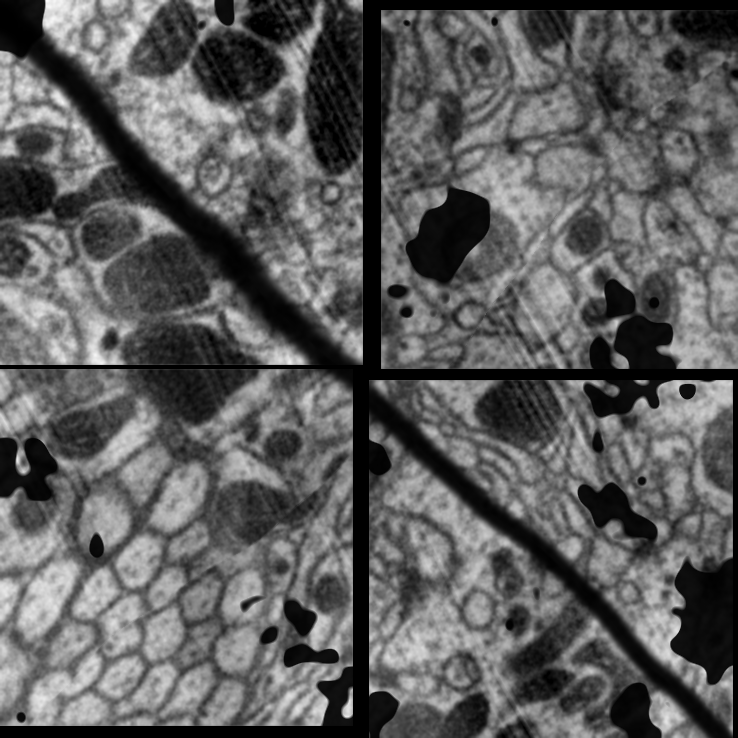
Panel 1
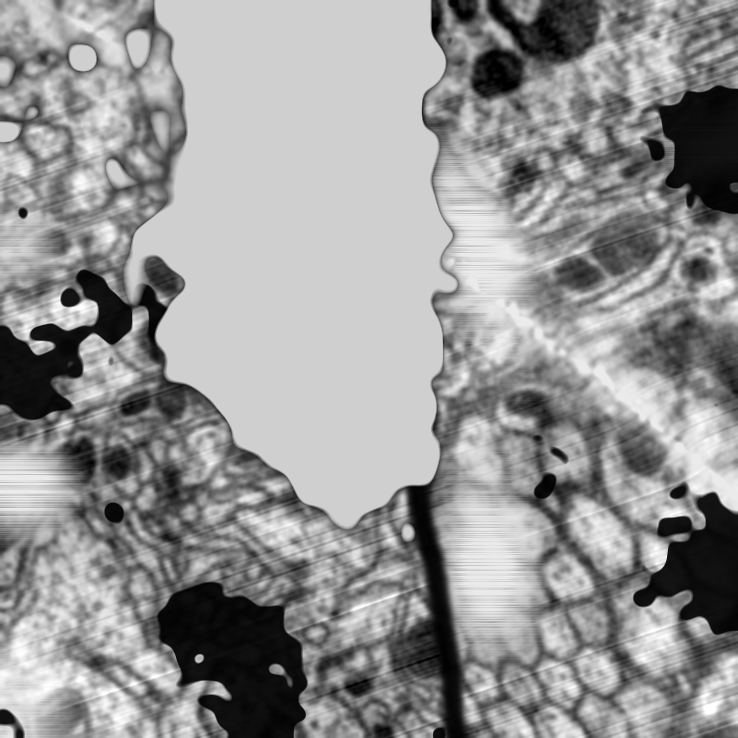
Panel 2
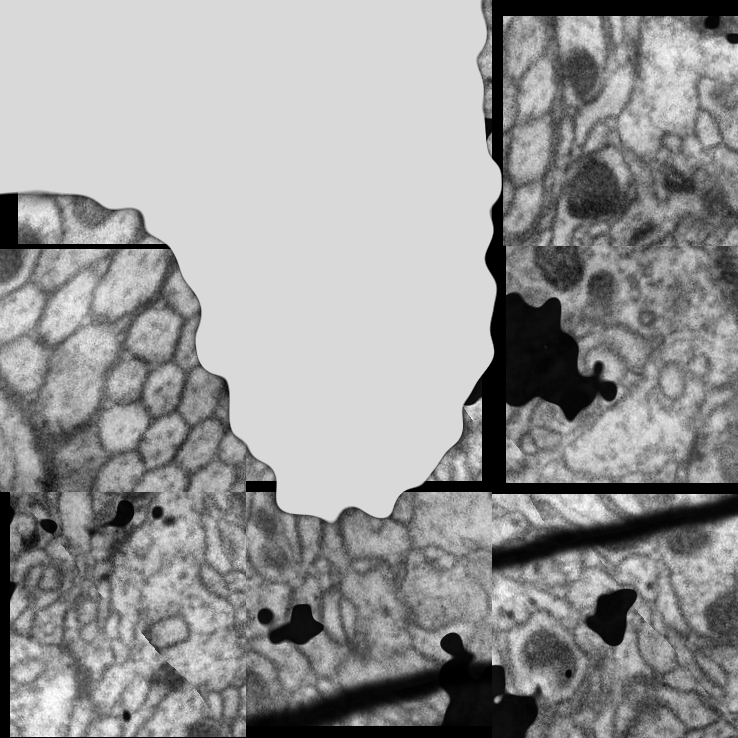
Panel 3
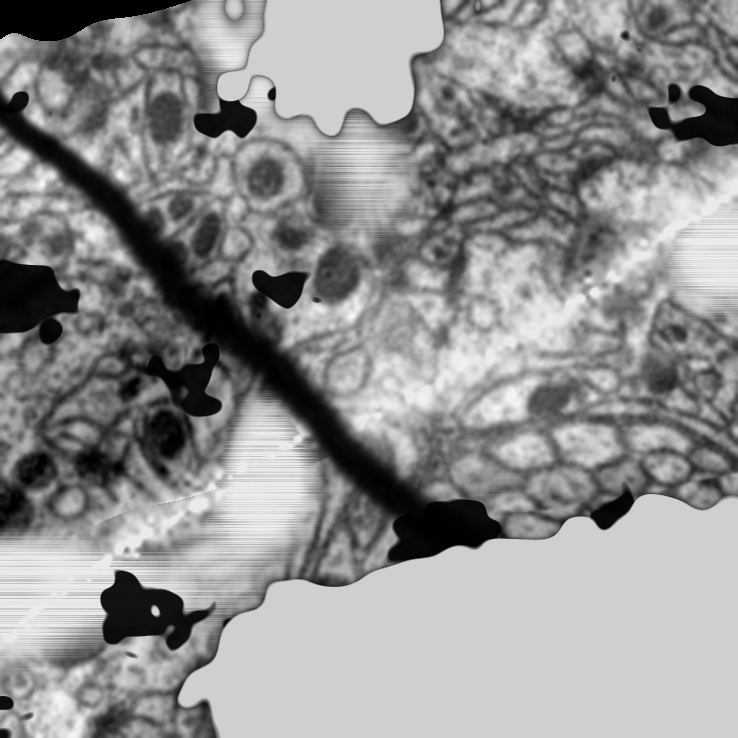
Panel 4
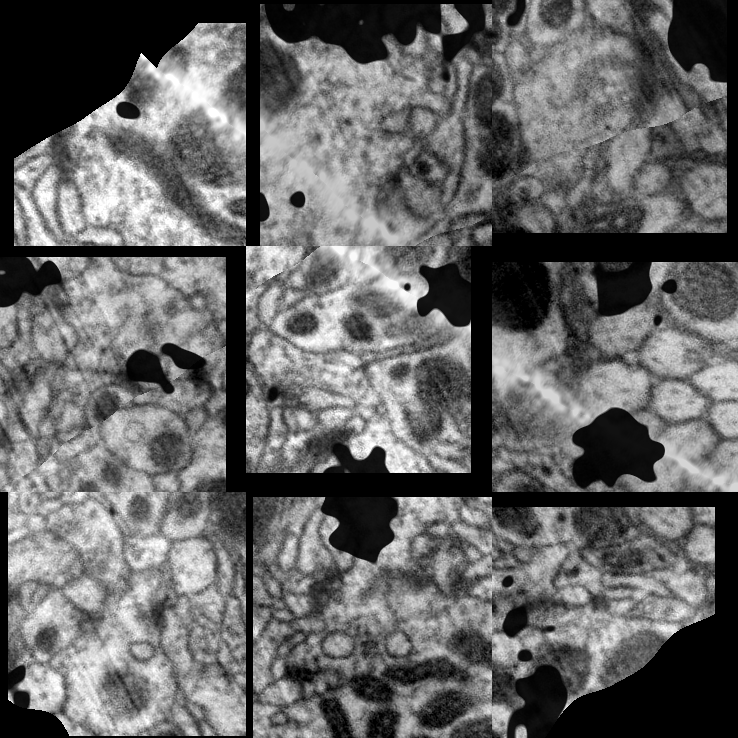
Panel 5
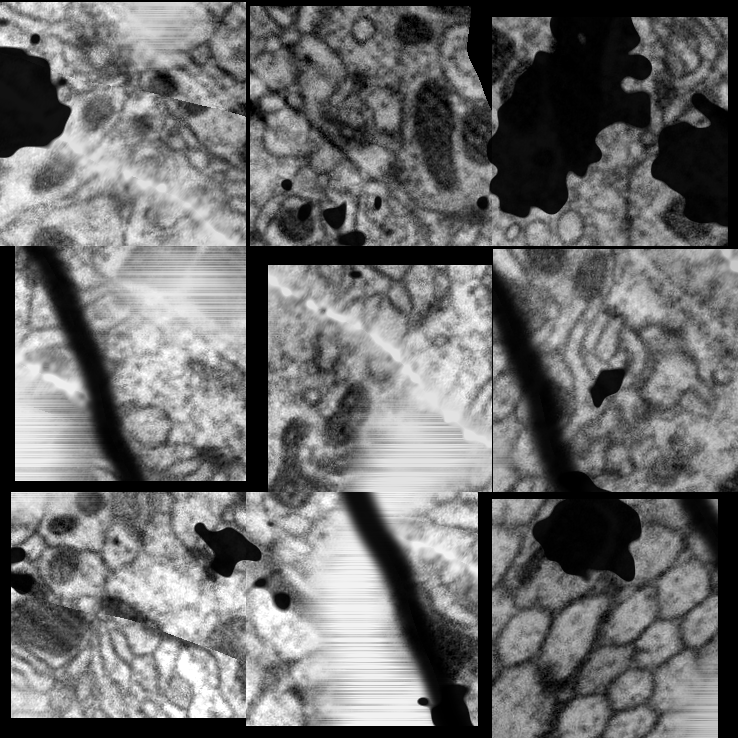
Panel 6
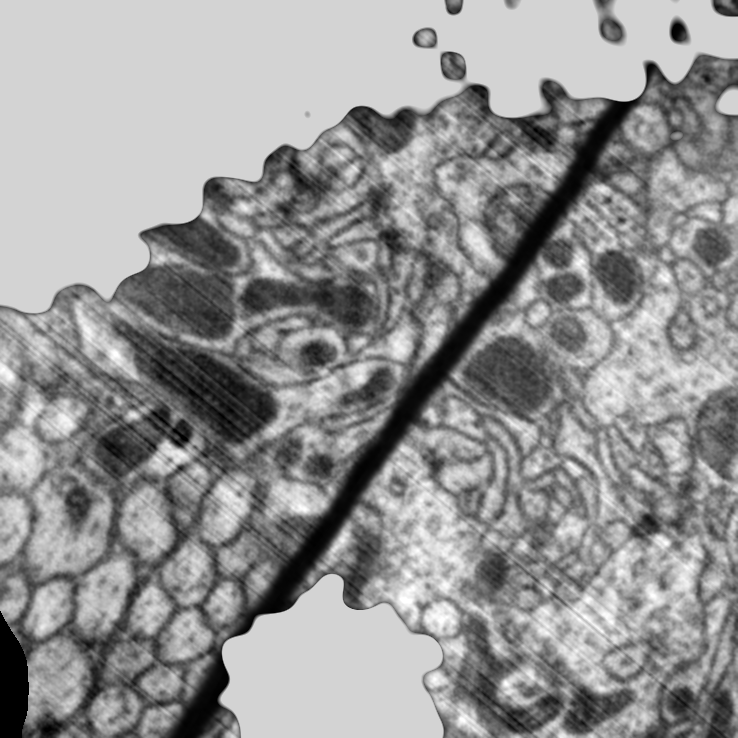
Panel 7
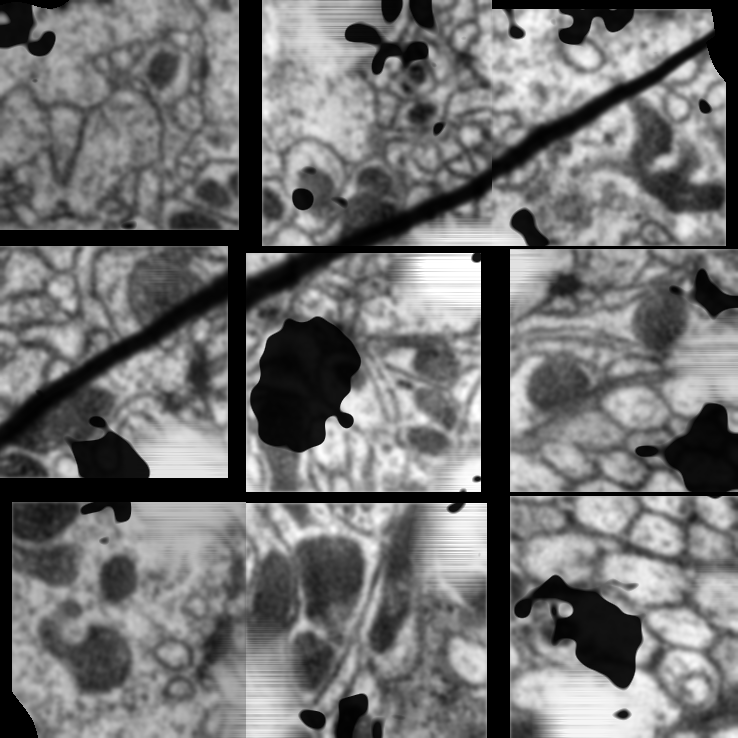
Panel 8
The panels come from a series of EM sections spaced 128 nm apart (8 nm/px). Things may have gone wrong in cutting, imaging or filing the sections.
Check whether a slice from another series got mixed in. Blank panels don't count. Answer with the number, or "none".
none

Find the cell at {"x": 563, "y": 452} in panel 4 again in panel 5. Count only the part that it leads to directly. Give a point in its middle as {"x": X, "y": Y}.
{"x": 665, "y": 516}

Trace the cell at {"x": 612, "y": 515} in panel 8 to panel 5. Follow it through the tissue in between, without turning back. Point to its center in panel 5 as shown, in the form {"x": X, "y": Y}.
{"x": 675, "y": 402}

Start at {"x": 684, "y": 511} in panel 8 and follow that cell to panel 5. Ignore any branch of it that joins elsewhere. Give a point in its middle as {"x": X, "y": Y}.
{"x": 729, "y": 421}

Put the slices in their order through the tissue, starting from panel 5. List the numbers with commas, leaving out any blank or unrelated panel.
5, 6, 1, 7, 8, 2, 3, 4

